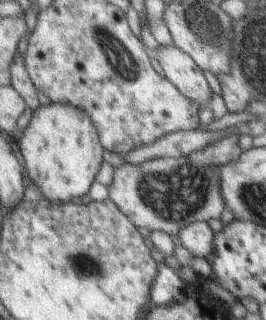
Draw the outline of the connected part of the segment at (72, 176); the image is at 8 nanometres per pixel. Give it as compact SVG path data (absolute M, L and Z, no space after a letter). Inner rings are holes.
M69 102L41 104L23 129L20 141L27 175L40 185L52 202L70 202L91 191L91 185L104 165L103 149L94 119L83 108Z

